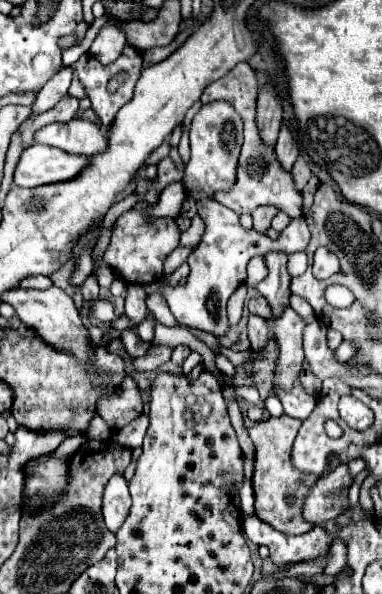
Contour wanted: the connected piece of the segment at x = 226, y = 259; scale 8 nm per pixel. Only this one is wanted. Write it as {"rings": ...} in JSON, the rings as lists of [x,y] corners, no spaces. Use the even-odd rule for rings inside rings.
{"rings":[[[202,198],[196,206],[206,222],[206,232],[198,248],[188,256],[190,274],[186,284],[184,286],[148,284],[142,288],[146,294],[158,292],[166,300],[170,312],[174,314],[180,326],[210,332],[214,336],[226,336],[230,330],[226,316],[226,302],[232,296],[232,292],[236,292],[236,288],[244,284],[248,260],[252,256],[266,256],[268,250],[286,250],[286,254],[304,250],[310,240],[310,230],[306,226],[306,220],[300,216],[288,224],[288,228],[280,234],[278,240],[270,240],[268,236],[258,234],[256,230],[244,230],[238,222],[238,216],[230,208],[218,204],[212,198]]]}

